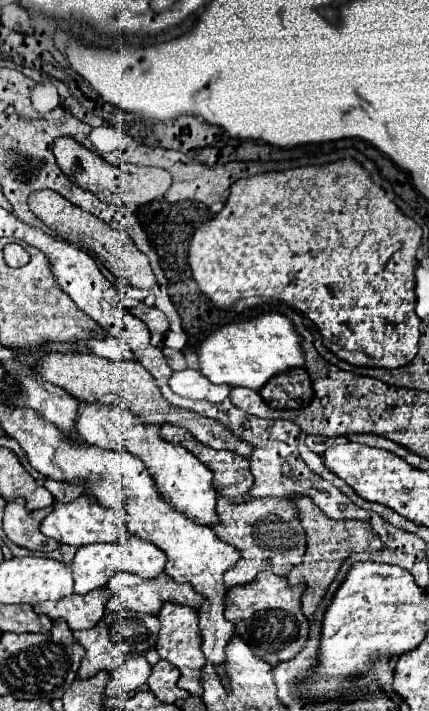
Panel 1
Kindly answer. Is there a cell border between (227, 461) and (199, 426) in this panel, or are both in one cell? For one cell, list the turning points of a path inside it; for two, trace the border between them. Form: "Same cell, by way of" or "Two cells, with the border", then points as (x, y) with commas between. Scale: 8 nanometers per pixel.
Two cells, with the border (162, 424), (185, 428), (201, 443), (209, 445), (213, 449), (234, 451), (249, 460)

